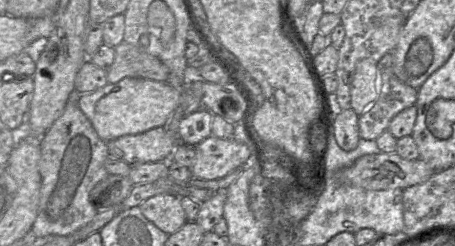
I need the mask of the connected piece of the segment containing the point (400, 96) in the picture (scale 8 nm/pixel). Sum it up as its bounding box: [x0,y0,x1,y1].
[359,50,418,140]

